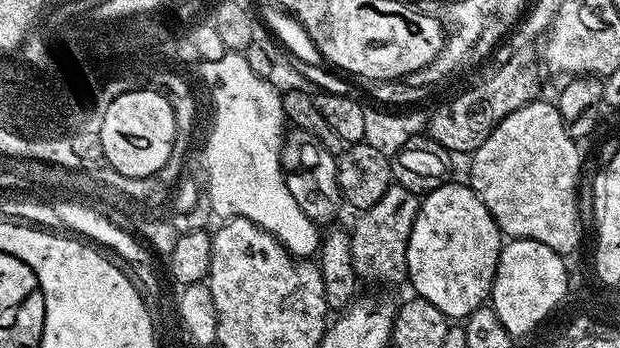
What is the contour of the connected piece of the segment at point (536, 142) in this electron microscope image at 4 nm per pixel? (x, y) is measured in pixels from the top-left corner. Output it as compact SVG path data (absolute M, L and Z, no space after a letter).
M553 100L529 101L524 107L512 111L482 141L482 146L474 150L470 161L470 178L468 184L488 207L494 222L507 238L523 237L536 243L544 243L544 247L552 247L552 251L569 255L582 241L584 226L578 210L578 181L581 179L581 167L584 153L578 150L579 142L571 137L564 127L564 119L560 119L560 111Z

